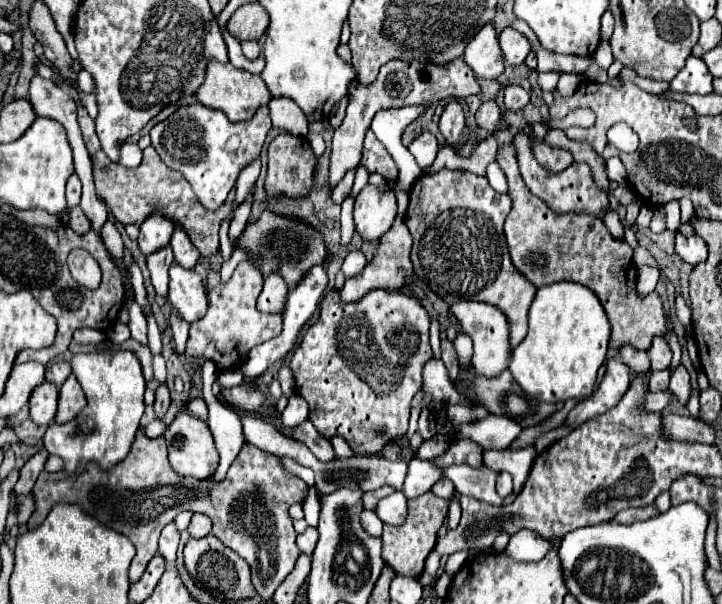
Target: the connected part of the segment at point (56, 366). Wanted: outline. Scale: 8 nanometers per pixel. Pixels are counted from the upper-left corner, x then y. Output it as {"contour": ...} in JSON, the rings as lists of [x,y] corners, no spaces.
{"contour":[[[56,360],[46,368],[46,380],[60,386],[72,374],[72,366],[66,360]]]}

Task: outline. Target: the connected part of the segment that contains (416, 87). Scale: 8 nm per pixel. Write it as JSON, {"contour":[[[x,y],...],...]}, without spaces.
{"contour":[[[454,58],[448,64],[432,64],[432,62],[404,62],[404,60],[390,60],[380,68],[378,78],[372,84],[350,84],[348,86],[348,110],[346,118],[340,128],[334,130],[334,152],[330,158],[330,186],[336,186],[346,174],[346,170],[356,168],[362,156],[362,142],[364,134],[370,128],[370,122],[378,110],[386,108],[404,108],[414,104],[438,104],[446,98],[466,98],[472,94],[480,94],[478,78],[474,76],[472,68],[462,60]]]}

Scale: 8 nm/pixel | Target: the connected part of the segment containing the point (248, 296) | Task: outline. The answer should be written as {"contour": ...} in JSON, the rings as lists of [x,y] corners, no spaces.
{"contour":[[[242,262],[234,270],[228,282],[220,280],[220,272],[210,270],[208,274],[208,314],[194,322],[190,328],[190,338],[184,356],[196,372],[202,372],[204,362],[214,362],[218,372],[238,370],[244,366],[248,352],[276,336],[283,326],[282,314],[262,314],[256,308],[256,300],[262,292],[264,276],[260,268],[252,262]]]}

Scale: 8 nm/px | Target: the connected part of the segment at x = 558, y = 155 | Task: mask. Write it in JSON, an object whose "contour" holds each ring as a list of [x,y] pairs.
{"contour":[[[538,140],[532,142],[532,152],[534,152],[538,163],[552,173],[565,170],[574,162],[570,150],[554,148],[554,146],[548,146],[548,144],[538,142]]]}

